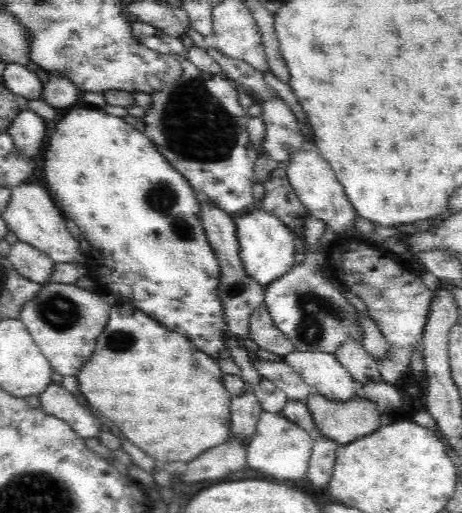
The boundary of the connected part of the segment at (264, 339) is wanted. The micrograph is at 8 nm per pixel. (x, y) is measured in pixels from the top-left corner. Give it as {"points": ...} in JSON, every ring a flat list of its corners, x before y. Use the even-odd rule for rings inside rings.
{"points":[[265,303,260,305,250,317,248,336,256,342,259,348,284,356,294,351,294,345,287,336,284,336,274,324,273,318,269,315]]}

